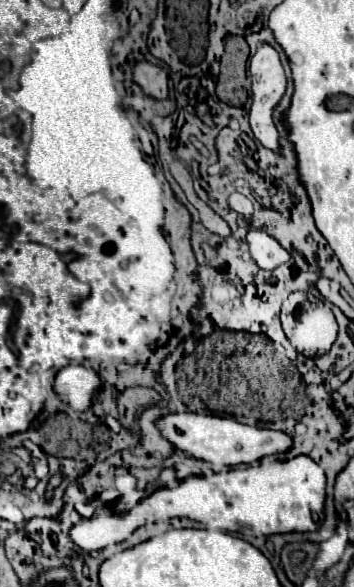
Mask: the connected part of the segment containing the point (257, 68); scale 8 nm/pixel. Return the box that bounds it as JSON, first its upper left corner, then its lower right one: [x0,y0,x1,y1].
[249,43,287,151]

